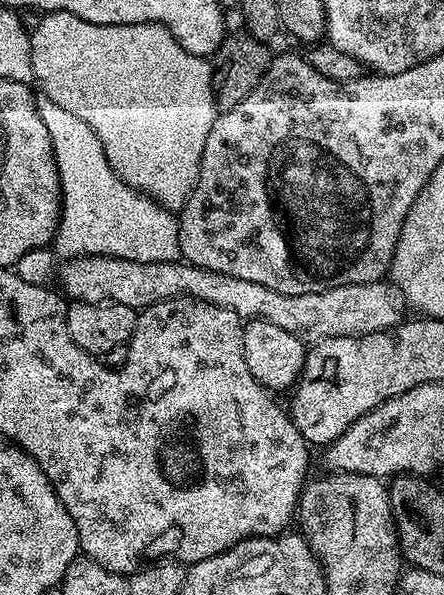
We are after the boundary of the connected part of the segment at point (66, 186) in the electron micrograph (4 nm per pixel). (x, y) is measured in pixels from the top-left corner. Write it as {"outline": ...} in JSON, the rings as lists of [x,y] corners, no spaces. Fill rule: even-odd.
{"outline":[[[43,94],[36,96],[36,109],[42,122],[46,122],[60,175],[62,211],[55,247],[60,247],[68,258],[113,256],[143,264],[179,261],[180,221],[177,213],[163,208],[145,192],[131,188],[110,166],[98,134],[94,134],[82,118],[70,114],[70,110],[62,110],[62,106],[54,106],[54,102]]]}

